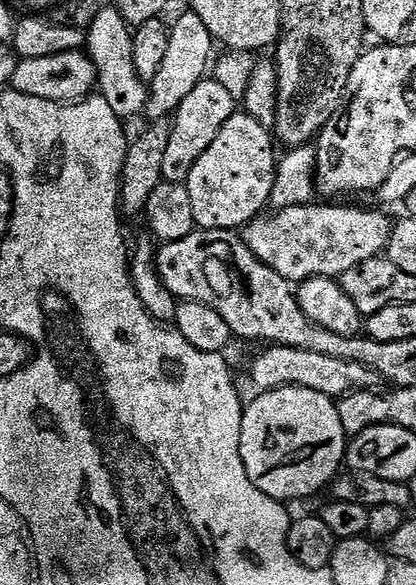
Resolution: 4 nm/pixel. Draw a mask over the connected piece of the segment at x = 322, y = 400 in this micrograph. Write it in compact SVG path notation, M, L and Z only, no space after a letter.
M294 385L256 396L244 406L241 424L241 458L247 479L272 501L290 503L315 496L342 472L346 460L347 435L339 423L337 401Z

